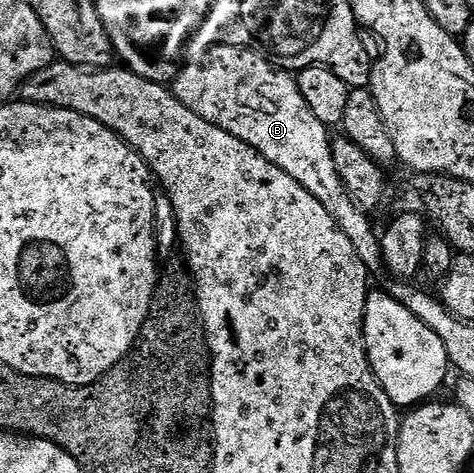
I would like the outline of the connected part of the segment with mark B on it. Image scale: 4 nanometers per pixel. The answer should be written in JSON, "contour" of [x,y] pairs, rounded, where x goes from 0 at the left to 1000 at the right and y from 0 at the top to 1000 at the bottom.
{"contour":[[[462,97],[445,101],[432,118],[395,133],[363,173],[363,192],[380,216],[388,216],[388,224],[397,224],[397,233],[405,233],[405,241],[422,241],[422,249],[447,258],[447,266],[464,266],[464,275],[481,275],[481,283],[506,292],[506,300],[523,300],[523,309],[565,334],[565,342],[591,351],[591,359],[624,376],[624,385],[633,385],[633,393],[641,393],[641,402],[650,402],[650,410],[665,414],[692,444],[692,452],[700,452],[717,486],[734,495],[743,520],[751,520],[751,537],[759,537],[759,554],[768,554],[774,577],[808,573],[800,484],[789,484],[787,469],[772,459],[778,455],[738,416],[705,340],[705,307],[700,288],[688,281],[694,279],[690,264],[679,262],[675,249],[658,241],[658,233],[650,233],[650,216],[641,216],[641,199],[633,199],[629,171],[614,154],[601,144],[584,144],[559,118],[525,101]]]}

